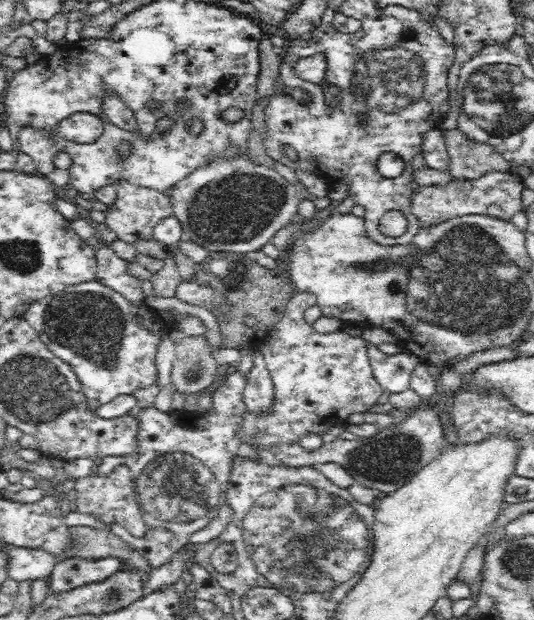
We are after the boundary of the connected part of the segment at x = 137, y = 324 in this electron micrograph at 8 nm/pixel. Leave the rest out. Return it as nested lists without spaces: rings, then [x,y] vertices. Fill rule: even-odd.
[[[96,279],[70,286],[58,295],[39,299],[31,304],[22,317],[38,333],[48,350],[65,360],[78,376],[92,413],[116,396],[132,395],[138,389],[155,384],[158,381],[158,345],[166,336],[175,335],[173,328],[162,319],[161,312],[146,303],[135,306],[124,295]]]

